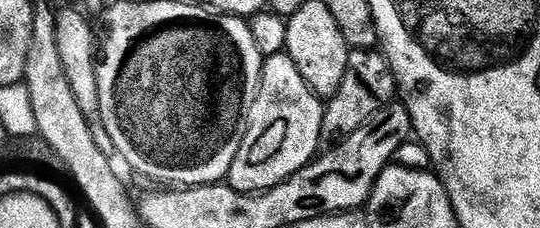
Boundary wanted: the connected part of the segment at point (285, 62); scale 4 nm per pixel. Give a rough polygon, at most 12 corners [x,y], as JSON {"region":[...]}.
{"region":[[265,58],[227,185],[260,194],[321,149],[325,103]]}

